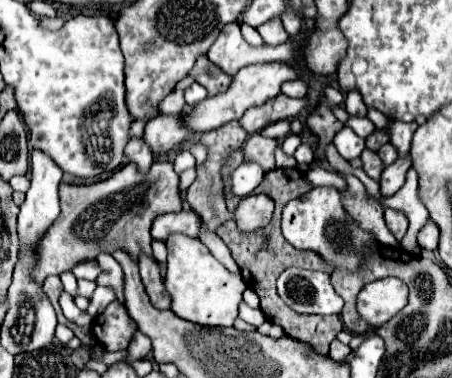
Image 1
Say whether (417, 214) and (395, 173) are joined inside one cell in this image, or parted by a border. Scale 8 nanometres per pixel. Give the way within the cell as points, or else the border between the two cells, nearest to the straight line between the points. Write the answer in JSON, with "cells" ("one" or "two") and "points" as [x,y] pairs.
{"cells":"two","points":[[381,199],[390,199],[394,196],[404,186],[407,172],[413,167]]}

